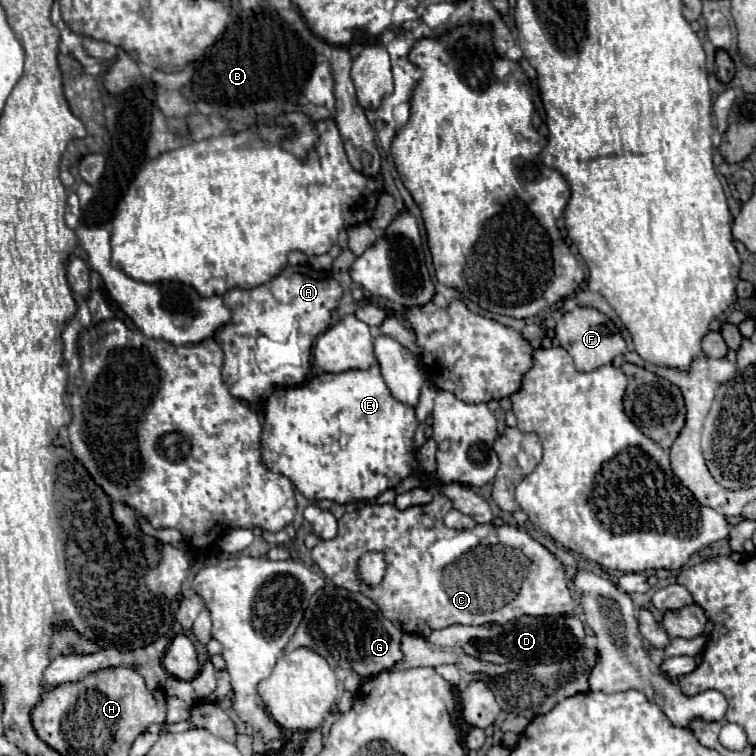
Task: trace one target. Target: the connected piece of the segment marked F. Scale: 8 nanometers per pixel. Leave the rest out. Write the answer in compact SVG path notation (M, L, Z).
M576 306L570 312L564 312L556 322L556 342L568 350L580 372L592 372L604 364L610 364L618 354L626 352L626 340L622 338L622 332L612 328L608 318L596 308Z

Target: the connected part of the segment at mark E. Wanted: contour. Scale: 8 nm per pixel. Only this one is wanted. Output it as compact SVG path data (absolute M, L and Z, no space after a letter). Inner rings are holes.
M378 364L368 370L350 370L342 374L312 376L304 386L278 388L266 402L266 420L262 432L262 458L266 466L284 474L310 500L334 500L350 504L360 500L374 500L388 488L396 488L402 478L410 476L416 458L412 452L412 438L416 432L414 410L392 398L386 388Z

